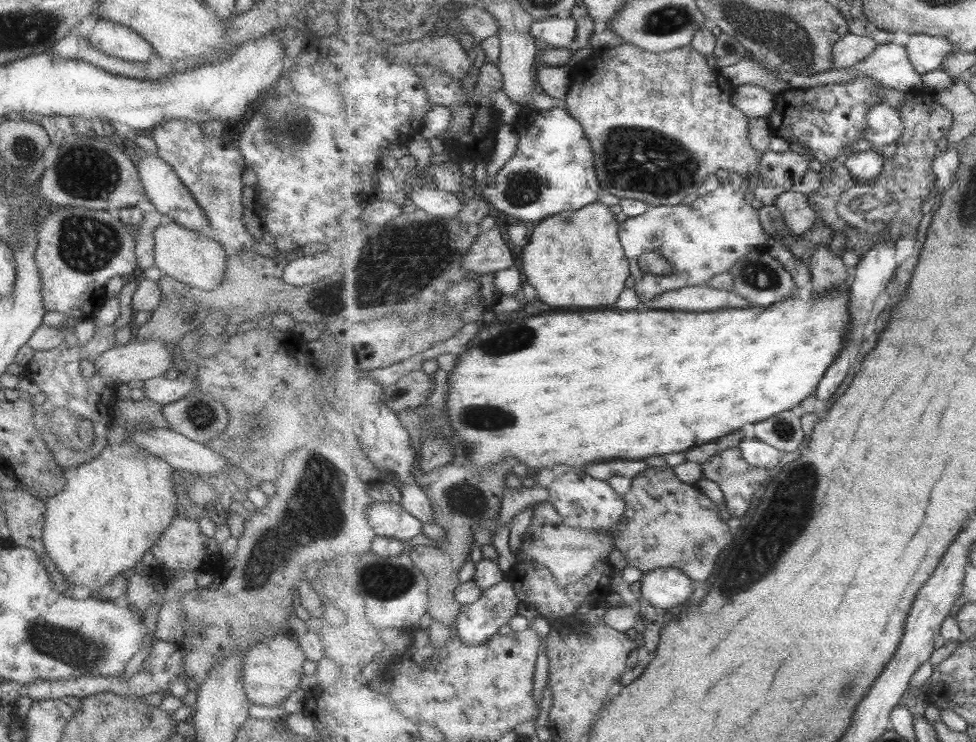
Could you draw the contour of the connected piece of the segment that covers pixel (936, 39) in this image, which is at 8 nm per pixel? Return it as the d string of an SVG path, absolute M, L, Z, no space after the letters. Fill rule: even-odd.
M910 35L905 46L913 66L923 75L942 68L945 57L955 51L953 42L943 36Z

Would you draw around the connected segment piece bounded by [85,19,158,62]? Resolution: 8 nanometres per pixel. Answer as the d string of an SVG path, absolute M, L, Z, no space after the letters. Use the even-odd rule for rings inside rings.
M99 19L85 39L89 39L91 47L123 60L145 62L158 57L155 49L139 34L109 20Z

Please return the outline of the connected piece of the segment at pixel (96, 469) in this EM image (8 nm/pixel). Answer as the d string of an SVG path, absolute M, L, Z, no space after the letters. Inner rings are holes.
M123 441L117 445L105 445L105 448L101 452L93 457L91 461L83 462L78 466L75 466L65 476L65 485L59 493L53 495L53 498L43 500L45 503L45 520L42 528L42 541L45 554L49 557L49 560L53 561L53 565L57 567L59 573L63 574L65 581L73 583L74 585L87 586L91 595L96 595L98 588L102 590L106 586L109 580L113 580L113 576L116 574L131 573L133 570L141 567L140 560L141 556L145 554L145 550L150 550L151 547L155 546L161 533L169 526L171 519L176 516L176 504L175 493L173 492L173 473L174 469L160 460L159 457L153 456L149 451L139 449L133 441Z

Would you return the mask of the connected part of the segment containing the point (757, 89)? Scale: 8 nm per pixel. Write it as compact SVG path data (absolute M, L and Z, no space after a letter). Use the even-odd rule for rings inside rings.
M755 84L735 86L731 98L733 105L744 111L749 119L769 117L769 114L775 110L775 95L767 88Z

